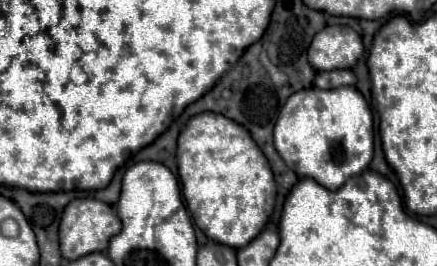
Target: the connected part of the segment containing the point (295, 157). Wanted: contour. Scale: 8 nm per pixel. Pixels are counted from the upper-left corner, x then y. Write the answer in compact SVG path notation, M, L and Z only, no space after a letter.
M342 86L334 90L306 88L290 96L274 126L274 146L288 168L312 178L328 190L338 190L348 178L364 172L372 160L372 114L364 96Z

